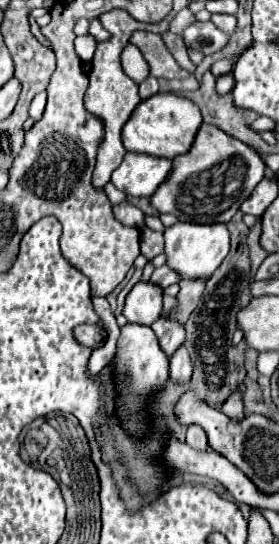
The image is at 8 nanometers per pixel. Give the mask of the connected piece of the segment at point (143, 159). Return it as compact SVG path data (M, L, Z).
M126 152L122 164L112 174L112 182L128 196L152 196L170 170L172 160L168 158Z

